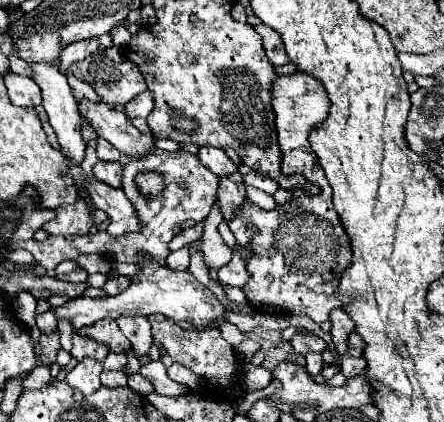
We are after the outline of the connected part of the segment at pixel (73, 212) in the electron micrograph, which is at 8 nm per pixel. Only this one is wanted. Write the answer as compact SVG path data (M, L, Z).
M77 200L71 206L59 206L55 210L55 218L43 224L43 230L47 234L61 234L61 236L83 236L89 234L89 228L93 226L91 212L87 208L85 200Z

